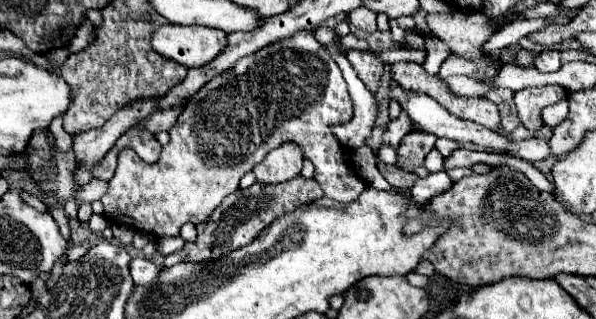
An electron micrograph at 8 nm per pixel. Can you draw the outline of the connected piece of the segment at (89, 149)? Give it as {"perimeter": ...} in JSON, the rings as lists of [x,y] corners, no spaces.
{"perimeter":[[[138,100],[136,104],[130,104],[130,106],[126,106],[126,108],[122,108],[122,112],[116,112],[102,128],[98,128],[98,130],[90,130],[90,132],[82,132],[82,134],[78,134],[78,136],[74,136],[74,154],[76,154],[76,160],[78,160],[78,172],[74,174],[74,194],[66,200],[66,204],[64,204],[64,210],[66,210],[66,216],[70,218],[70,220],[76,220],[78,218],[78,202],[76,202],[76,194],[78,192],[82,192],[84,190],[84,186],[94,178],[92,176],[92,170],[94,170],[94,166],[106,156],[106,152],[116,144],[116,140],[128,130],[128,128],[132,128],[134,124],[136,124],[136,120],[142,120],[142,118],[146,118],[146,116],[152,115],[157,110],[157,100]]]}

